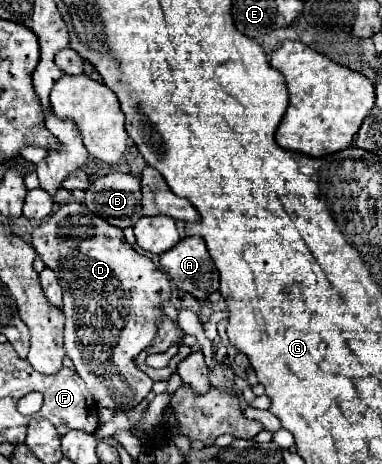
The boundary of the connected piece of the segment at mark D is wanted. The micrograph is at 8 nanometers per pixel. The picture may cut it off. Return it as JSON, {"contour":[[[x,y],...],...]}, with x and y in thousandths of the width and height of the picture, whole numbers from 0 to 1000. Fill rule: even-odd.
{"contour":[[[183,435],[168,440],[136,461],[126,474],[115,474],[105,487],[84,500],[84,530],[94,547],[110,556],[115,573],[141,582],[152,595],[152,608],[168,629],[168,754],[173,767],[194,780],[194,797],[204,810],[225,823],[230,845],[251,862],[262,879],[288,884],[340,884],[346,875],[361,875],[393,841],[398,819],[288,819],[293,806],[335,810],[340,793],[351,789],[351,767],[361,767],[408,724],[408,698],[414,685],[429,681],[414,668],[419,651],[445,647],[445,608],[424,582],[403,573],[403,565],[372,547],[361,547],[330,517],[319,496],[304,487],[272,478],[262,466],[241,461],[220,440]]]}

